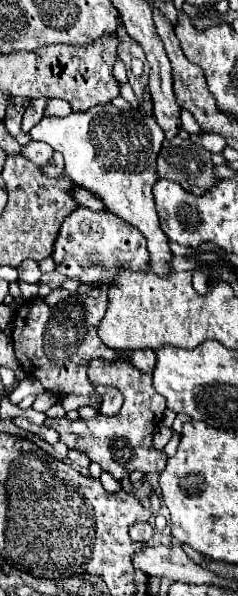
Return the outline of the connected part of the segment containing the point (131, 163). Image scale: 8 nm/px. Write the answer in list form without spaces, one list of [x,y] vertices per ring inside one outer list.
[[[100,104],[84,112],[72,112],[66,118],[50,116],[42,118],[32,130],[32,140],[50,144],[64,156],[64,174],[76,186],[94,192],[108,212],[116,214],[126,224],[138,228],[148,240],[150,272],[156,276],[168,276],[172,272],[172,250],[168,236],[160,228],[152,186],[156,184],[156,158],[160,154],[164,132],[156,120],[148,114],[132,114],[112,104]]]

